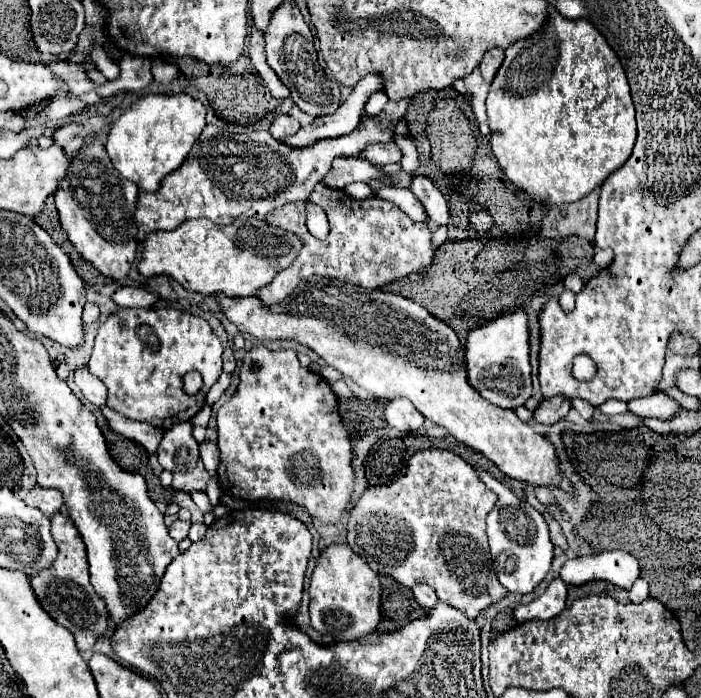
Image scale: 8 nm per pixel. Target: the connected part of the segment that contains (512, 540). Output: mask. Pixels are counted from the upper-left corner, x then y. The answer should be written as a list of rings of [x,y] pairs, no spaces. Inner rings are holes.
[[[474,467],[474,469],[478,477],[498,495],[496,507],[486,517],[486,533],[488,533],[488,543],[490,543],[490,555],[494,561],[494,571],[500,583],[510,593],[520,593],[520,595],[530,593],[544,581],[544,577],[548,575],[552,567],[554,545],[550,541],[548,523],[540,511],[536,511],[532,505],[518,499],[508,487],[496,481],[488,471],[480,467]]]

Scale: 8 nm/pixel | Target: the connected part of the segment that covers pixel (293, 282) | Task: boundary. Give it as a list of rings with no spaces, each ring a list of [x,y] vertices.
[[[318,183],[310,195],[310,201],[318,207],[324,209],[328,223],[330,223],[330,233],[328,239],[320,241],[316,239],[308,227],[306,227],[306,213],[304,205],[306,201],[296,201],[290,205],[284,205],[276,213],[272,213],[266,221],[282,227],[286,231],[296,233],[302,237],[302,251],[294,259],[294,263],[280,271],[272,285],[264,287],[260,293],[256,293],[266,305],[280,303],[286,295],[294,291],[294,287],[312,277],[312,275],[322,275],[322,277],[332,277],[332,279],[342,279],[350,281],[360,287],[376,289],[384,287],[396,279],[404,279],[410,273],[418,273],[428,269],[434,257],[434,249],[430,245],[430,229],[426,223],[416,223],[412,221],[406,213],[402,213],[394,203],[380,199],[380,197],[368,197],[364,201],[354,201],[350,199],[344,191],[332,189],[324,183]]]

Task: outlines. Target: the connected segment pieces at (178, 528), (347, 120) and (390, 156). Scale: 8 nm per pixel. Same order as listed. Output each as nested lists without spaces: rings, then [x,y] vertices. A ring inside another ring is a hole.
[[[174,521],[170,525],[170,535],[176,539],[176,541],[182,541],[186,535],[188,535],[188,529],[190,529],[190,521]]]
[[[368,73],[364,79],[358,81],[348,99],[332,115],[316,117],[312,125],[302,127],[296,135],[284,139],[284,143],[292,147],[306,147],[320,139],[334,139],[352,133],[360,123],[360,113],[368,97],[376,91],[384,91],[384,79],[380,77],[380,73]]]
[[[374,143],[374,145],[366,145],[358,157],[370,161],[372,165],[376,165],[380,169],[386,163],[398,163],[400,149],[396,147],[396,143]]]

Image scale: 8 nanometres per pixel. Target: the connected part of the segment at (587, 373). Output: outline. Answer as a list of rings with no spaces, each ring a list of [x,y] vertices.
[[[578,355],[574,359],[574,377],[580,381],[590,381],[596,375],[596,363],[588,355]]]

